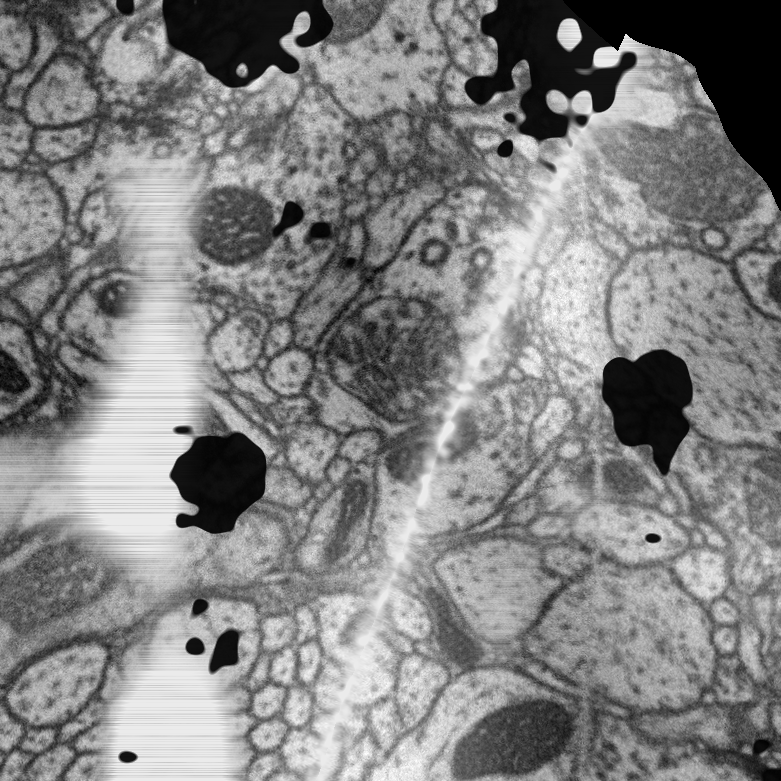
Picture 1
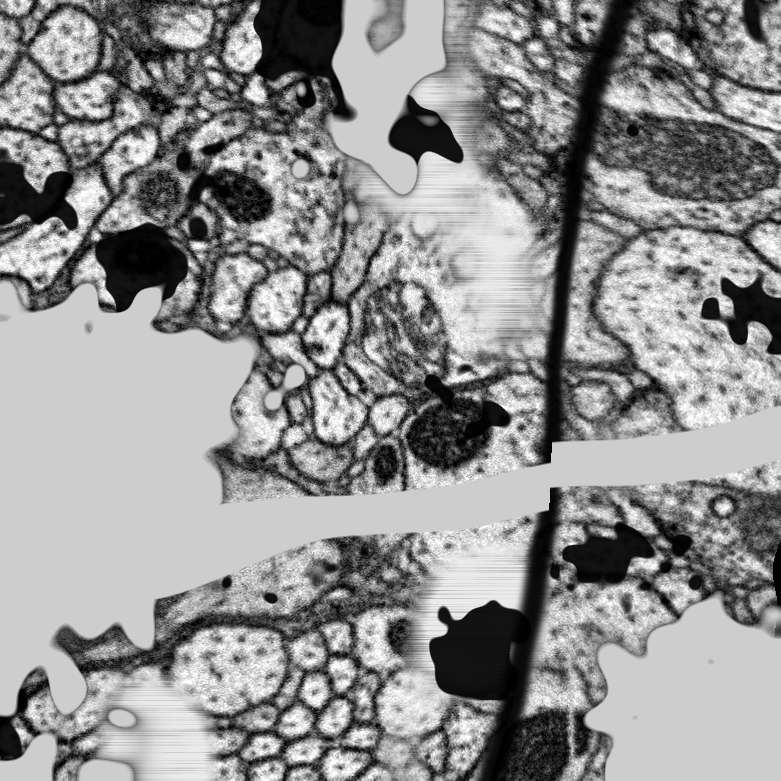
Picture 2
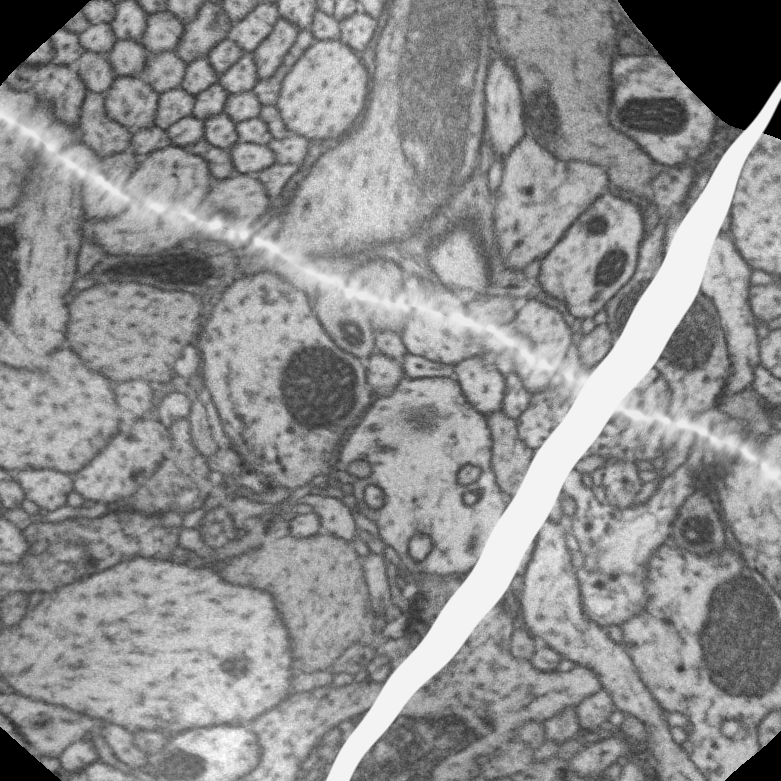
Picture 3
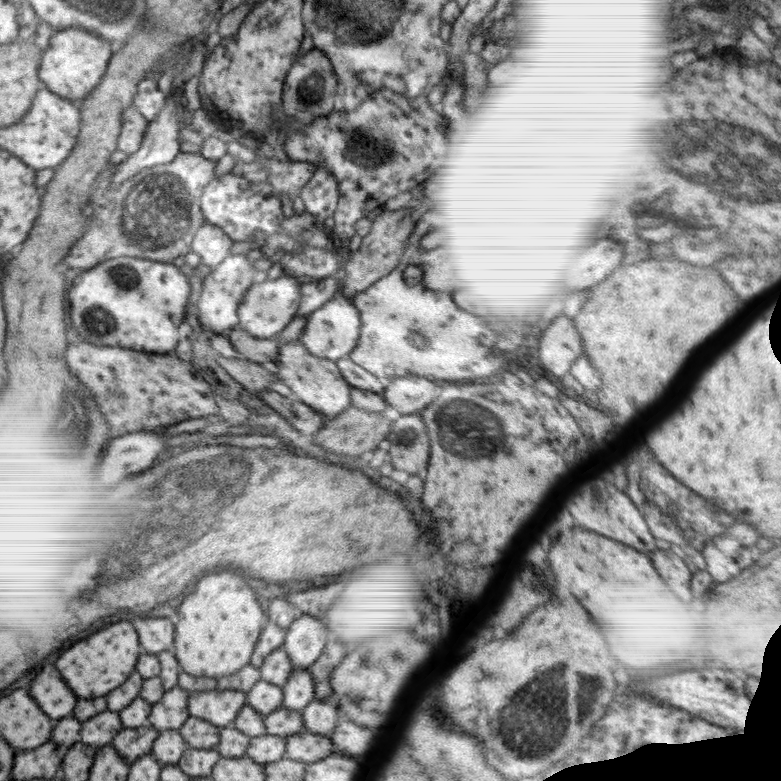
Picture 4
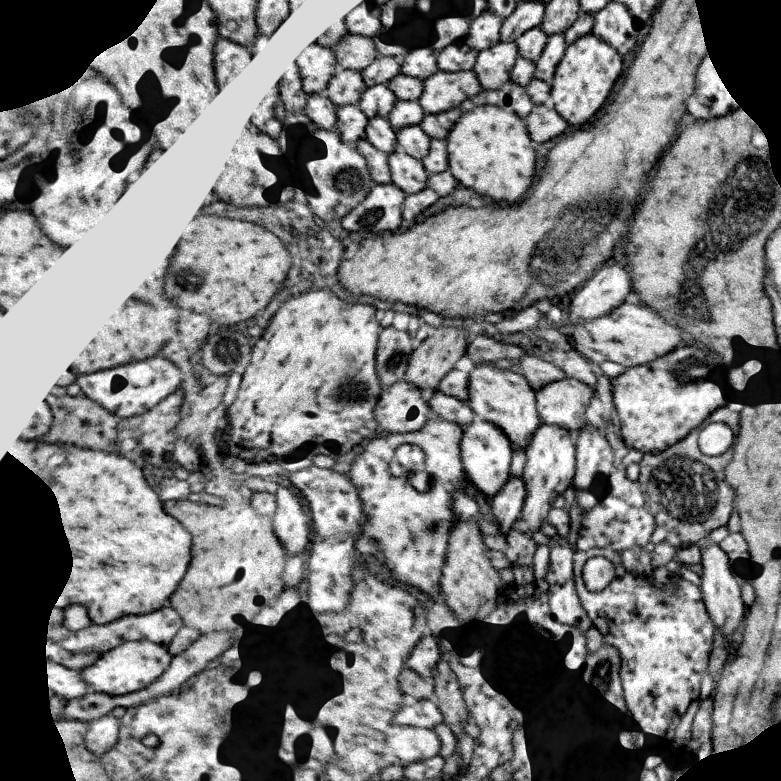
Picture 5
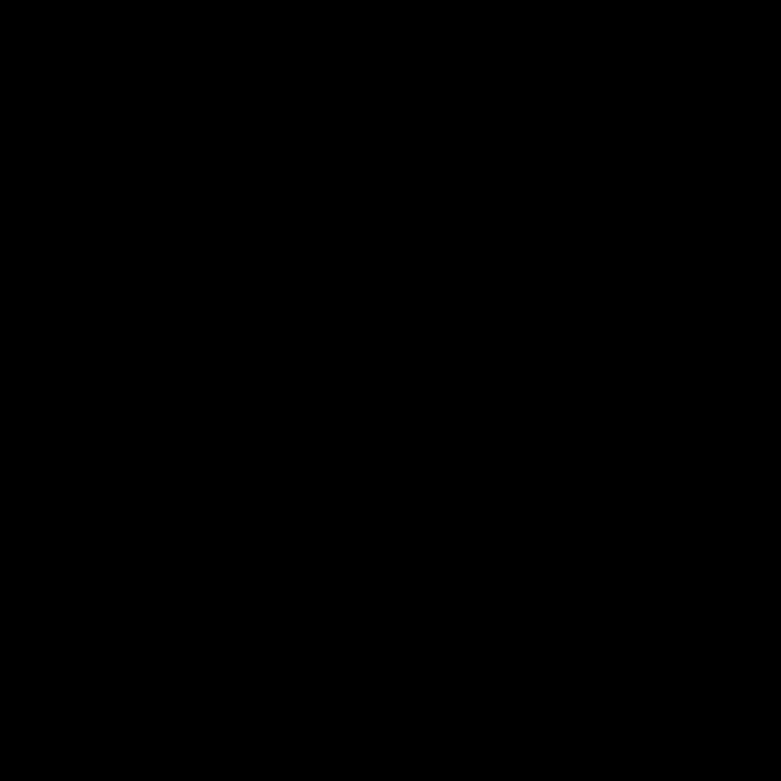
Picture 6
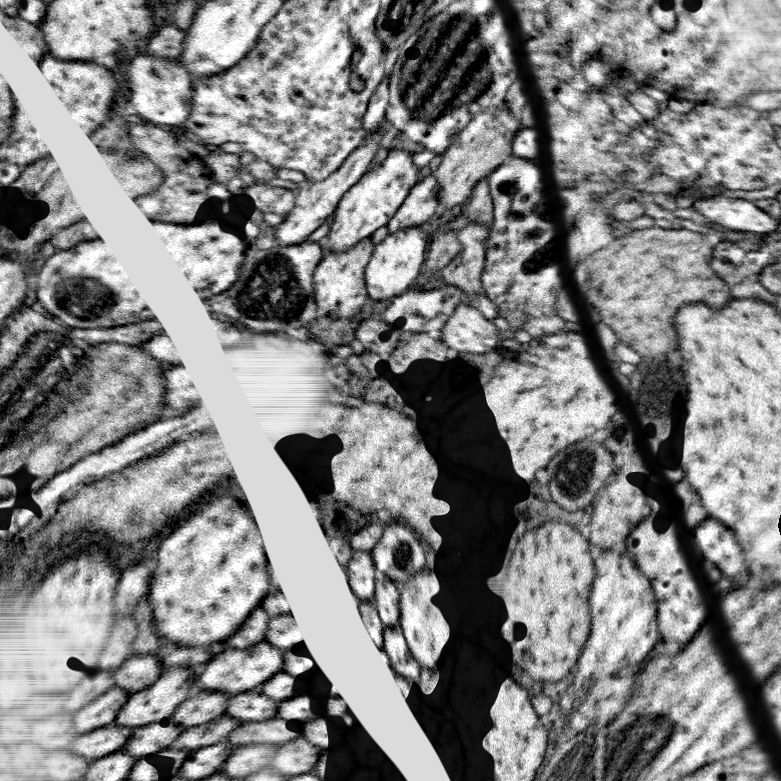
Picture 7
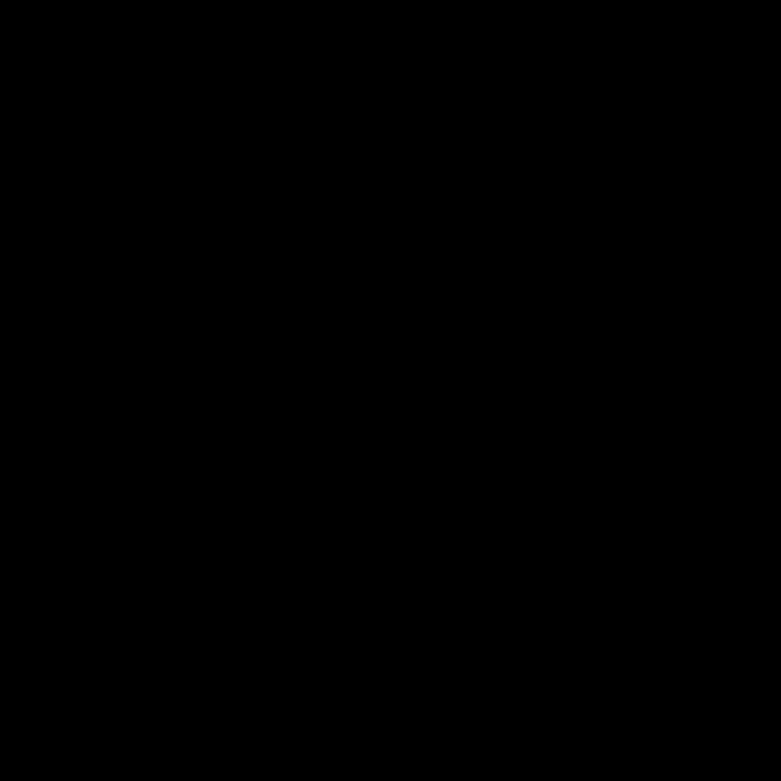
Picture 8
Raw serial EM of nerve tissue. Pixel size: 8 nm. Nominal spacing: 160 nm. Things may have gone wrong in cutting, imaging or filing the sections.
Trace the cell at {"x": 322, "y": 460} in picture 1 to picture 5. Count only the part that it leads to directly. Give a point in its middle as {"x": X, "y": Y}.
{"x": 504, "y": 397}

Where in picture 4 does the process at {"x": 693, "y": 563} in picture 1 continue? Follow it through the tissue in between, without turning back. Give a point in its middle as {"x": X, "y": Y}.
{"x": 672, "y": 567}

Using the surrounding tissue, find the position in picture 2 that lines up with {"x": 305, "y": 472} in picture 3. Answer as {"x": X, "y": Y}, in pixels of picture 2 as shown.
{"x": 523, "y": 378}

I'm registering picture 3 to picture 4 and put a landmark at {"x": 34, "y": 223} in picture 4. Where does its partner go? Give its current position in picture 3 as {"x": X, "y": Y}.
{"x": 744, "y": 241}

